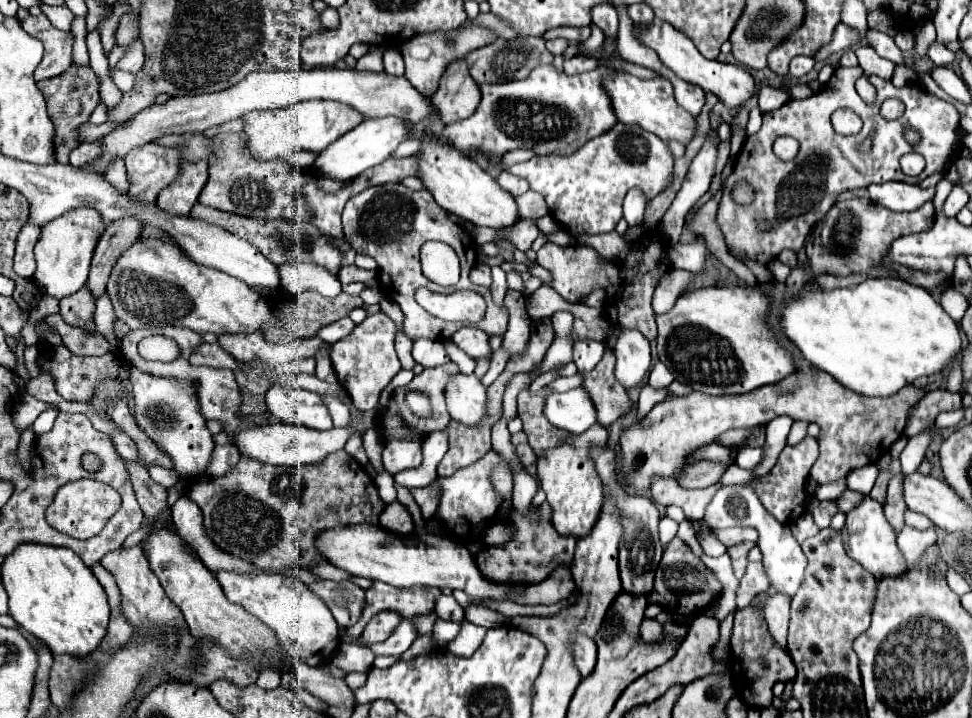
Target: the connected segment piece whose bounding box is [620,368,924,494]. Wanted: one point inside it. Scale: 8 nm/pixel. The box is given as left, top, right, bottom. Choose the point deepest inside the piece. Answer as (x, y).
(855, 430)

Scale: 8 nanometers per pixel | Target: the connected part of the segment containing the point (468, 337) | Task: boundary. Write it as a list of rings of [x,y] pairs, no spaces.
[[[476,326],[460,328],[456,334],[452,334],[450,340],[454,344],[458,344],[472,358],[484,358],[484,356],[492,354],[490,336],[486,332],[482,332],[480,328],[476,328]]]

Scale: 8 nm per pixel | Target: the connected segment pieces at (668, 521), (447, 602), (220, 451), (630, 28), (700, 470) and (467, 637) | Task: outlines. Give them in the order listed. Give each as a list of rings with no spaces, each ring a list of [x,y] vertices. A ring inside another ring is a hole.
[[[664,516],[664,518],[660,520],[660,542],[662,542],[664,546],[670,542],[670,538],[676,536],[678,526],[678,522],[672,520],[672,518],[668,518],[668,516]]]
[[[440,596],[438,600],[436,600],[436,614],[438,614],[438,618],[446,618],[446,620],[458,620],[460,618],[460,612],[462,612],[462,608],[460,608],[460,604],[454,600],[454,596]],[[454,614],[458,616],[458,618],[454,618]]]
[[[224,444],[224,446],[216,446],[208,464],[208,474],[210,476],[222,476],[226,474],[230,468],[234,468],[240,460],[240,452],[236,446],[232,444]]]
[[[620,4],[616,6],[618,16],[620,16],[620,30],[618,30],[618,54],[622,60],[638,64],[638,66],[646,66],[650,70],[654,70],[656,66],[652,66],[652,62],[660,62],[658,54],[646,46],[640,44],[640,40],[634,34],[634,24],[628,16],[628,6]]]
[[[698,462],[684,470],[684,474],[678,478],[678,484],[682,488],[706,488],[716,484],[726,470],[728,466],[722,462]]]
[[[468,620],[462,622],[462,628],[458,632],[458,636],[446,644],[446,650],[452,652],[452,654],[458,654],[458,656],[470,656],[474,654],[474,650],[478,650],[478,646],[482,644],[484,640],[484,634],[488,630],[482,628],[482,626],[476,626]]]

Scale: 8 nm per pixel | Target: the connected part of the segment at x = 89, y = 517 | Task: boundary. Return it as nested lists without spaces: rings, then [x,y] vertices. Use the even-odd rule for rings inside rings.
[[[94,478],[76,480],[76,482],[66,484],[66,488],[62,488],[56,494],[54,502],[46,510],[46,522],[52,528],[56,528],[58,532],[64,532],[64,534],[68,534],[72,538],[78,538],[78,540],[86,540],[86,538],[96,536],[106,526],[106,522],[120,508],[120,502],[122,502],[120,494],[114,488],[110,488],[102,482],[96,482]]]

